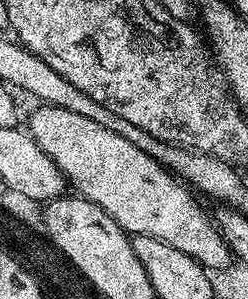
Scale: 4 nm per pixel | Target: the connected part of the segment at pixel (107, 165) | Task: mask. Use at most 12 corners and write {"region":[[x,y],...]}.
{"region":[[37,106],[73,192],[208,271],[231,264],[185,184],[116,131]]}

